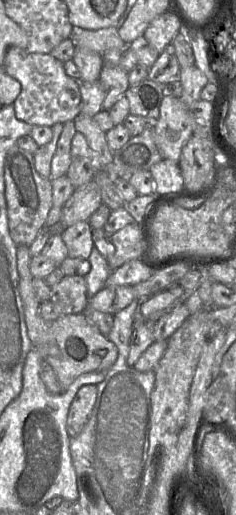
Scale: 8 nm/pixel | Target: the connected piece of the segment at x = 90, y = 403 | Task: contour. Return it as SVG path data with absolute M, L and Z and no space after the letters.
M84 385L75 395L67 416L66 430L70 438L77 437L87 424L97 398L96 385Z

